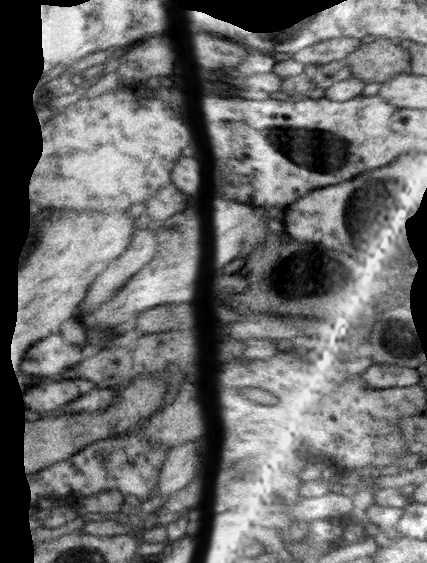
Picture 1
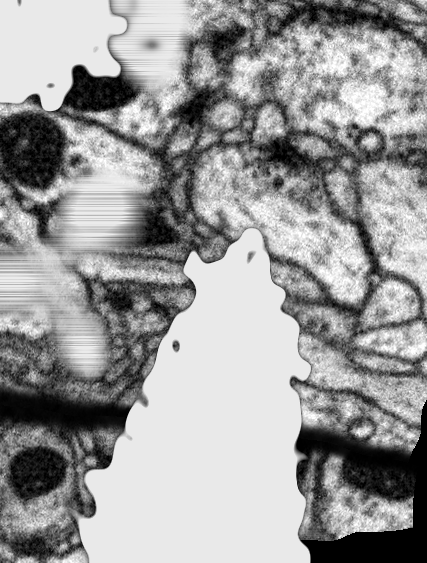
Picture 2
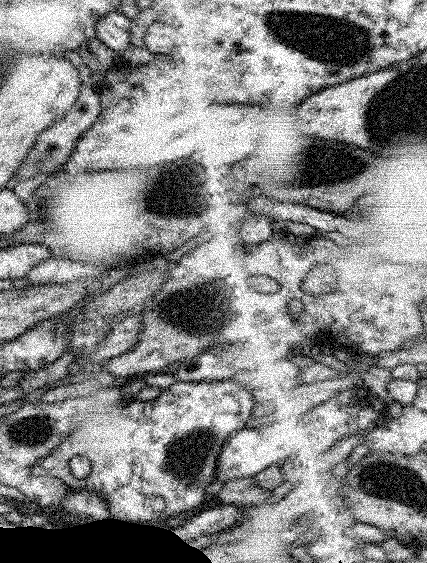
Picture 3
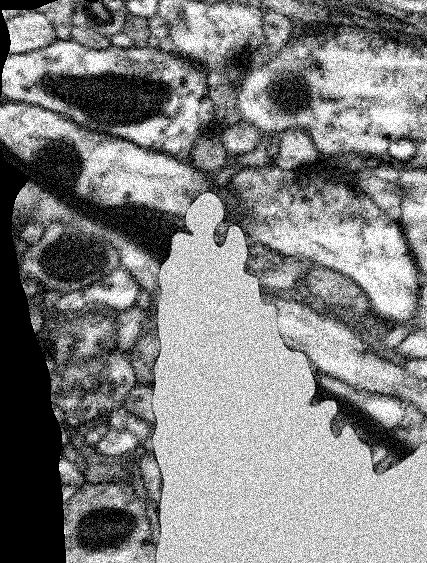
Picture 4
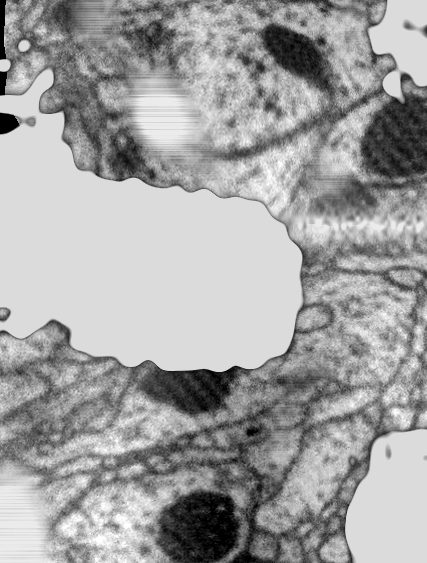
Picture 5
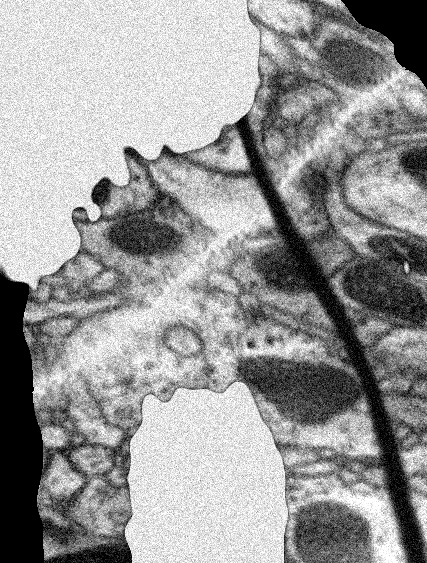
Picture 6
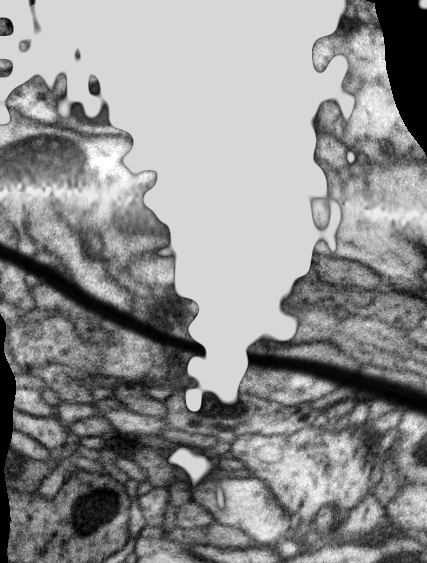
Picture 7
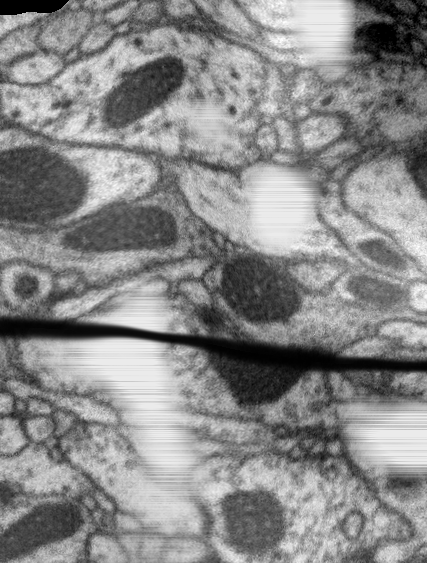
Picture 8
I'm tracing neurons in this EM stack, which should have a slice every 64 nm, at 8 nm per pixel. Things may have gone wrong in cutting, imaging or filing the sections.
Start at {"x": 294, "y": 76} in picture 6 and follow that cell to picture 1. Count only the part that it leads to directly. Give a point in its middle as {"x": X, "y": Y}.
{"x": 210, "y": 51}

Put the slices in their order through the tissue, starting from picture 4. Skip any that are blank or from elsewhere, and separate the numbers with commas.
4, 2, 7, 1, 3, 8, 5, 6

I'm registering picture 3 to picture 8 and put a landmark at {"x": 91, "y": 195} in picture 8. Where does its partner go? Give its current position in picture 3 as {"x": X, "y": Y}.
{"x": 365, "y": 125}

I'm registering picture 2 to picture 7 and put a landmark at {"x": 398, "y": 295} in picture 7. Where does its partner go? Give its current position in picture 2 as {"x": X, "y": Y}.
{"x": 334, "y": 305}

